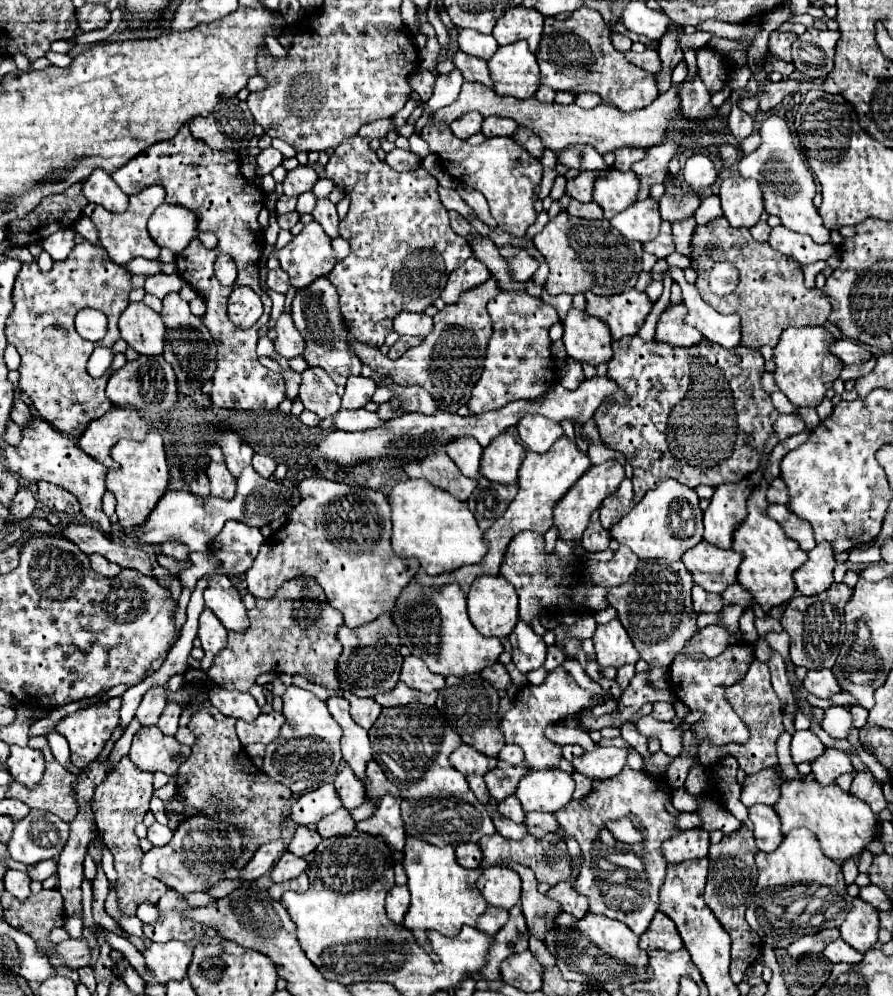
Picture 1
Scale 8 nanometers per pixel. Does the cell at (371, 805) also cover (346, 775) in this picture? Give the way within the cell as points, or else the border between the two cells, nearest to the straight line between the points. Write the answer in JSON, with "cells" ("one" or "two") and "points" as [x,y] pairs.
{"cells":"two","points":[[350,811],[361,806],[368,797]]}

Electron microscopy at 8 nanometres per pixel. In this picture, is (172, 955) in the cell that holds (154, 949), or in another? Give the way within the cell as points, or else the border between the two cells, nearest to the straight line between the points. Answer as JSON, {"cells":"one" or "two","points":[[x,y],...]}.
{"cells":"one","points":[[163,952]]}

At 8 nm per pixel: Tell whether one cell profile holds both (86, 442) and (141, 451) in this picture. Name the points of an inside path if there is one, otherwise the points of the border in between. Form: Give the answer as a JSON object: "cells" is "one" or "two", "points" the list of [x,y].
{"cells":"two","points":[[108,469],[118,469],[117,462],[111,458],[111,448],[122,439],[143,441],[149,428]]}

